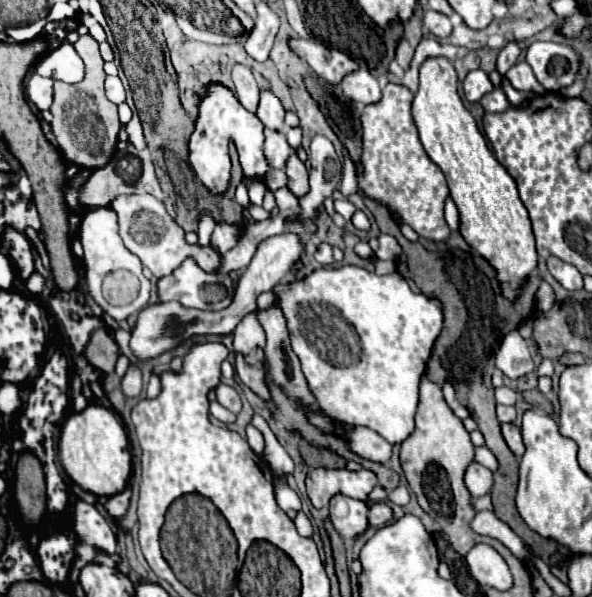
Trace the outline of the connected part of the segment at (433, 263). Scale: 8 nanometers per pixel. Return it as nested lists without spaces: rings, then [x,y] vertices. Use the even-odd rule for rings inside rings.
[[[365,199],[365,205],[371,211],[371,215],[375,217],[379,229],[383,233],[393,235],[399,241],[399,245],[403,247],[403,251],[397,259],[397,271],[403,273],[405,279],[413,279],[415,285],[421,289],[421,293],[427,293],[429,297],[439,299],[441,305],[443,305],[443,317],[445,317],[443,333],[435,341],[435,349],[431,351],[431,361],[427,361],[427,377],[435,383],[443,383],[443,381],[453,383],[453,387],[459,395],[459,401],[471,411],[471,417],[477,421],[479,431],[485,437],[485,445],[499,459],[499,469],[495,473],[495,483],[493,483],[493,489],[491,489],[495,515],[501,521],[505,521],[525,543],[529,543],[531,549],[535,551],[535,555],[545,559],[549,565],[565,567],[567,555],[563,555],[559,543],[545,539],[545,537],[539,537],[539,533],[531,531],[515,509],[519,465],[517,465],[515,455],[511,453],[511,449],[507,447],[507,443],[501,435],[499,421],[495,417],[493,385],[491,385],[491,377],[489,377],[491,357],[495,355],[503,337],[509,331],[517,329],[523,319],[533,315],[533,295],[523,293],[519,297],[519,301],[507,303],[505,297],[501,295],[495,271],[479,255],[475,255],[475,253],[459,255],[461,249],[453,249],[453,251],[445,249],[443,253],[441,251],[427,251],[419,241],[409,241],[401,235],[399,227],[389,217],[385,207],[377,205],[373,199]],[[473,367],[477,367],[483,377],[473,379]]]

